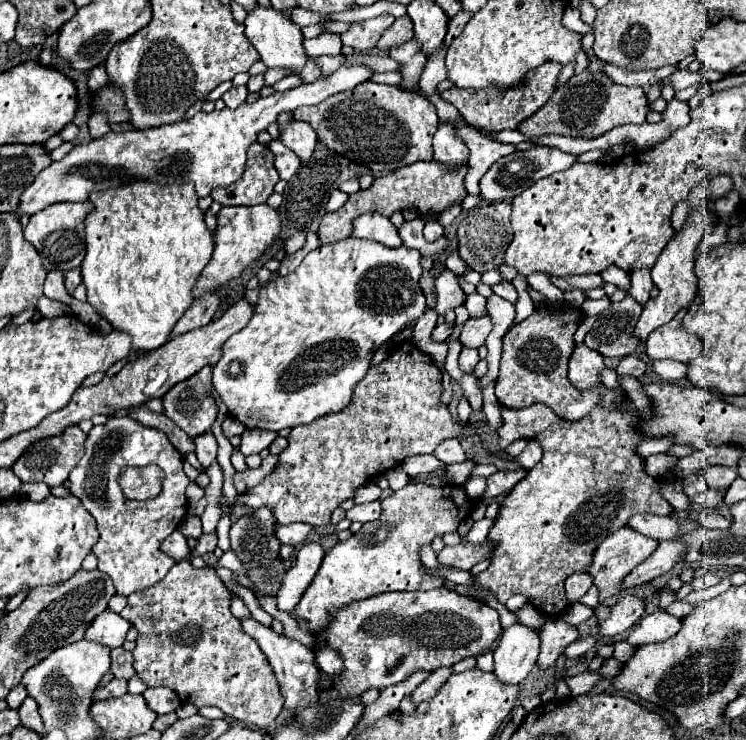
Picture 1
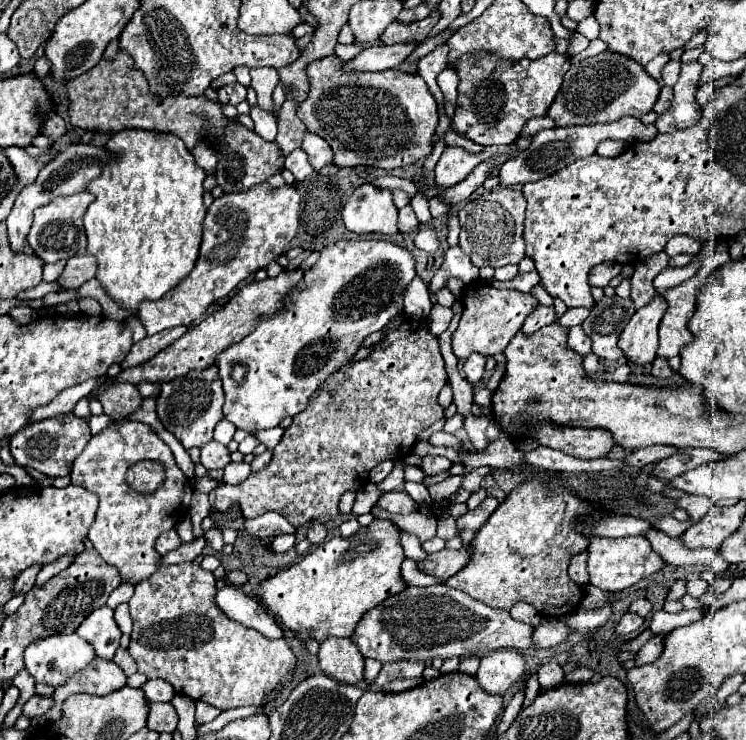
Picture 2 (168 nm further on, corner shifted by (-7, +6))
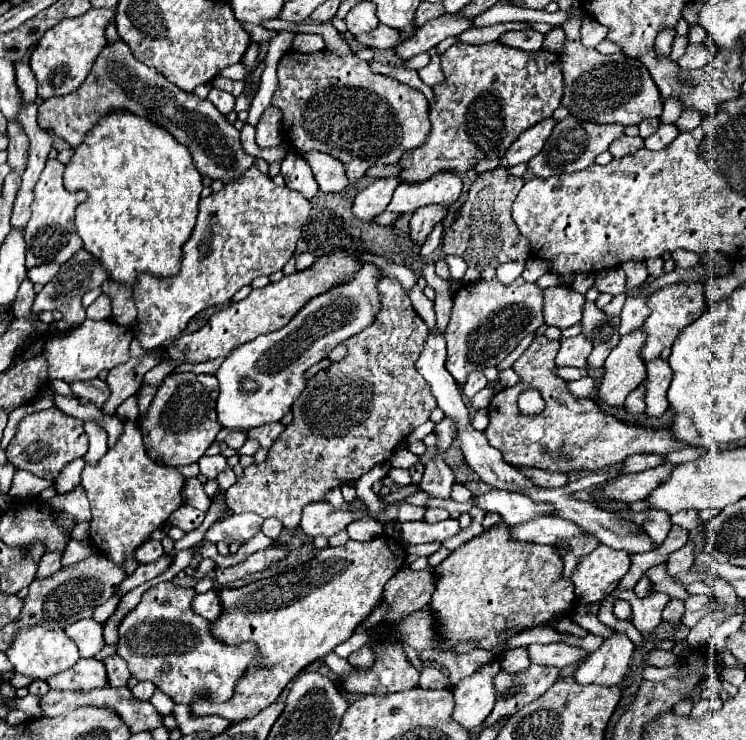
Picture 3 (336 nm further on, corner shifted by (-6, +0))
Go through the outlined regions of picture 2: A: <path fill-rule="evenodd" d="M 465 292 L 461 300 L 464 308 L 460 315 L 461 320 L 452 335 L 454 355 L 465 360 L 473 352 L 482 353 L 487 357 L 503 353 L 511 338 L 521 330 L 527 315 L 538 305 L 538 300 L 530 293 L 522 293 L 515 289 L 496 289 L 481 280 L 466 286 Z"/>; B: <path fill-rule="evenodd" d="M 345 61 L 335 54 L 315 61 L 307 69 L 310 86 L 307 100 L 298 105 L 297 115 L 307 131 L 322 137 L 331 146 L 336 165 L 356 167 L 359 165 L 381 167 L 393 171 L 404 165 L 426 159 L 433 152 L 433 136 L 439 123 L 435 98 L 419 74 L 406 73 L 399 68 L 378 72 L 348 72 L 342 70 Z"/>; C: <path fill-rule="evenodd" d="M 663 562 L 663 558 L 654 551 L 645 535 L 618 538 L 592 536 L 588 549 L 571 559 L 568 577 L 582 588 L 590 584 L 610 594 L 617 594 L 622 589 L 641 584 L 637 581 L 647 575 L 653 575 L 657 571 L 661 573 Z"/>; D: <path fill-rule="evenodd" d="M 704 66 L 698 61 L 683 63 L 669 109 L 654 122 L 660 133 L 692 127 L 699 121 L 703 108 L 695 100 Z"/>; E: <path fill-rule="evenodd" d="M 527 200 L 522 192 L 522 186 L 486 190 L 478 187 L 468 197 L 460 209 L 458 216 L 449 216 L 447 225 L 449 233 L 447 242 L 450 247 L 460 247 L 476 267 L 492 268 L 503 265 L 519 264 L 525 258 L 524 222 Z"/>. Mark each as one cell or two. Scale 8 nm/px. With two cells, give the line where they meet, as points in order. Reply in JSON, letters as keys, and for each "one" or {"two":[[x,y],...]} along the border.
{"A":"one","B":"one","C":{"two":[[587,551],[585,568],[588,572],[589,583]]},"D":"one","E":{"two":[[458,216],[459,231],[458,246]]}}

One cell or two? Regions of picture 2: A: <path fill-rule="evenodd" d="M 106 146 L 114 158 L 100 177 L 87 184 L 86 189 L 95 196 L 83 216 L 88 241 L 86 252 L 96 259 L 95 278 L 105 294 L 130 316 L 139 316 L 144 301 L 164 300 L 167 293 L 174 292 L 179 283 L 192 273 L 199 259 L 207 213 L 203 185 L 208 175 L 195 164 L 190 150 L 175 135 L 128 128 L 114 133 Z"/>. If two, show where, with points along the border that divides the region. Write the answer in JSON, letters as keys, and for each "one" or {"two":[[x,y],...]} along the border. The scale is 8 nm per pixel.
{"A":"one"}

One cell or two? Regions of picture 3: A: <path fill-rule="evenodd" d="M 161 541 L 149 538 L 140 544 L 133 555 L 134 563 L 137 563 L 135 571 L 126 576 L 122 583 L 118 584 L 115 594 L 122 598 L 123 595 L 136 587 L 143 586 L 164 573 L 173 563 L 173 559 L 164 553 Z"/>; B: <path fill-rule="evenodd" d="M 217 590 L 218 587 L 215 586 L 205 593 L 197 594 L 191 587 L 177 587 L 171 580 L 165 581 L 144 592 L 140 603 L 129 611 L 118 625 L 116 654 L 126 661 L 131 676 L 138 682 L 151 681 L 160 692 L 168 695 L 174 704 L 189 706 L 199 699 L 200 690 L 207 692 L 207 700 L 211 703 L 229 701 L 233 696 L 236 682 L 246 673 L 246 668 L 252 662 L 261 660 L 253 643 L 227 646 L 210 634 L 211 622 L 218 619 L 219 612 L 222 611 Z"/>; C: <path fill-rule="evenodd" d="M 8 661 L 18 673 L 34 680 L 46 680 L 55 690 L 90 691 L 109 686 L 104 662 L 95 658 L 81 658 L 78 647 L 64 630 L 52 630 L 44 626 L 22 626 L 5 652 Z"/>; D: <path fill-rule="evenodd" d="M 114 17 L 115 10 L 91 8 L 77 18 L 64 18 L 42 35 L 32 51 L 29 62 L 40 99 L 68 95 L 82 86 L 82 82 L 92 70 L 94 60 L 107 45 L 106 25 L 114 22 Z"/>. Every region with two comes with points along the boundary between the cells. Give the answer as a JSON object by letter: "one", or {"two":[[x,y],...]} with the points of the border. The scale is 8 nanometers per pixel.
{"A":{"two":[[164,554],[151,562],[137,564]]},"B":{"two":[[196,593],[190,600],[190,609],[210,622]]},"C":{"two":[[81,658],[71,666],[45,679]]},"D":"one"}

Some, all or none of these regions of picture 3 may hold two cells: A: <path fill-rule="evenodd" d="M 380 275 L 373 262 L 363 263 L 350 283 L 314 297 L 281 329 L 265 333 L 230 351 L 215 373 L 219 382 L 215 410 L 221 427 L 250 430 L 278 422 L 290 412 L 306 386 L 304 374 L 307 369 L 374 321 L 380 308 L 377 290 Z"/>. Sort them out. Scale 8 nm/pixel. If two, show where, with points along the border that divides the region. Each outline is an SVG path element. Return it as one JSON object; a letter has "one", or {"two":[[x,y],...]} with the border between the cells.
{"A":"one"}

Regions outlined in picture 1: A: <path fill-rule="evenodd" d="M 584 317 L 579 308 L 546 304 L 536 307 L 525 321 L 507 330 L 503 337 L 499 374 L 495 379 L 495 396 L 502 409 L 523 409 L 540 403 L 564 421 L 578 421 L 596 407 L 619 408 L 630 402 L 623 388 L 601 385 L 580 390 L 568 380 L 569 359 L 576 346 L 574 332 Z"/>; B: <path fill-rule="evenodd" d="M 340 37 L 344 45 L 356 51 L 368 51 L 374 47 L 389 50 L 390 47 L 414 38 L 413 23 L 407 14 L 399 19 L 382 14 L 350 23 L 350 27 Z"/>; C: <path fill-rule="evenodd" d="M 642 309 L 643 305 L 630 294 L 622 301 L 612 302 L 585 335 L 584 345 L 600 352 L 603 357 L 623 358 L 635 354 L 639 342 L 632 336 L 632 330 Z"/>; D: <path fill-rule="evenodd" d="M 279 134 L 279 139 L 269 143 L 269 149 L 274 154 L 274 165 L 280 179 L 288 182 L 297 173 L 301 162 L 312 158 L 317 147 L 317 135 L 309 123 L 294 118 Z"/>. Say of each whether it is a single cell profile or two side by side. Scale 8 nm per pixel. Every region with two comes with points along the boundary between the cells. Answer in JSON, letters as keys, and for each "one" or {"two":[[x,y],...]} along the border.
{"A":"one","B":{"two":[[395,19],[379,37],[376,46]]},"C":"one","D":{"two":[[278,139],[297,156],[300,162]]}}

